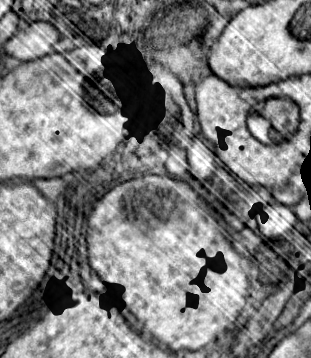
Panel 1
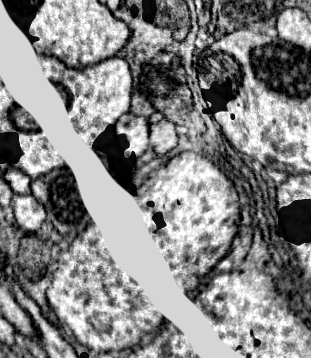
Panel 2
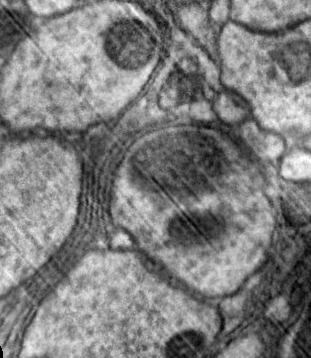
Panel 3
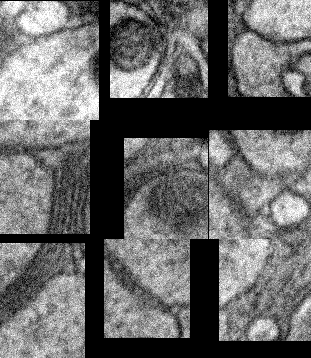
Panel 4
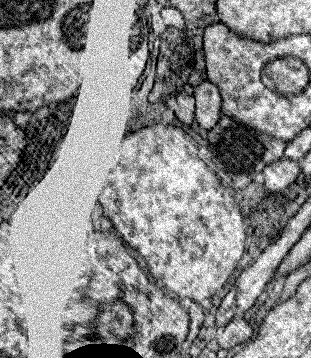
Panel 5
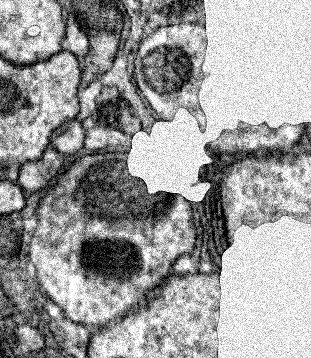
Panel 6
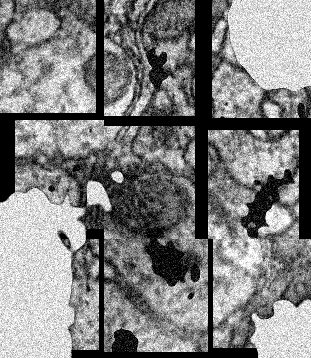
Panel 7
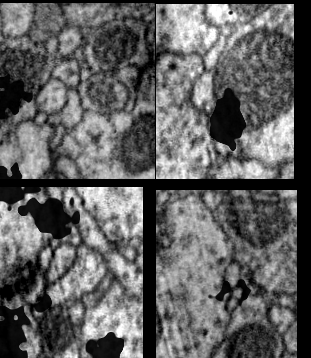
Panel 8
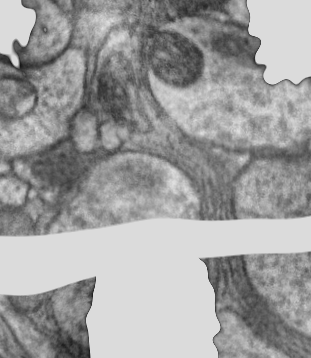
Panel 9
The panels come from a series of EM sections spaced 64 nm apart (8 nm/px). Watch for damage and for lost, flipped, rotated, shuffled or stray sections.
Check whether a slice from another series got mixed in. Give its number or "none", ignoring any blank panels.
8

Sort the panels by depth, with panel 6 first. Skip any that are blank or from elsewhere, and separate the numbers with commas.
6, 3, 7, 4, 1, 9, 5, 2

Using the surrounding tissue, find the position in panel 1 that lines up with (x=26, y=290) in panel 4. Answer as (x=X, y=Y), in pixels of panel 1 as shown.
(x=34, y=311)

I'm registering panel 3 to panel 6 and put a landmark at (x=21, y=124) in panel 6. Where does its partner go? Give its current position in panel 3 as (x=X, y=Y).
(x=279, y=93)

